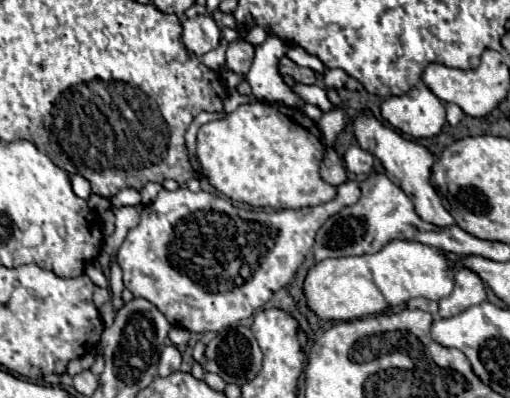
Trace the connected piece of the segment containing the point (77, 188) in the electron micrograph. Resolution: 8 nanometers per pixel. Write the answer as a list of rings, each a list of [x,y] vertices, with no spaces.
[[[71,175],[71,183],[73,183],[73,191],[75,191],[77,197],[87,199],[87,197],[91,195],[91,185],[89,185],[89,181],[87,181],[85,177],[81,177],[81,175]]]

